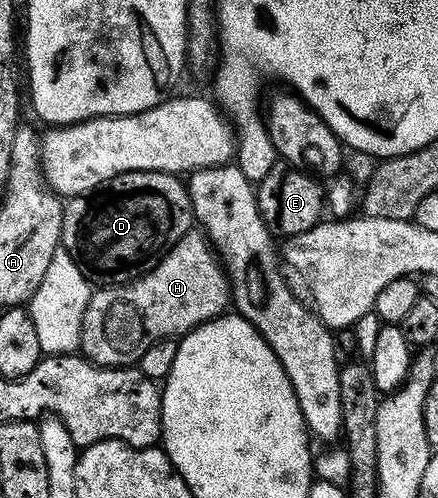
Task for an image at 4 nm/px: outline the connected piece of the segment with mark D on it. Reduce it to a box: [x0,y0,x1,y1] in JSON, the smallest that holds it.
[62,170,194,286]

